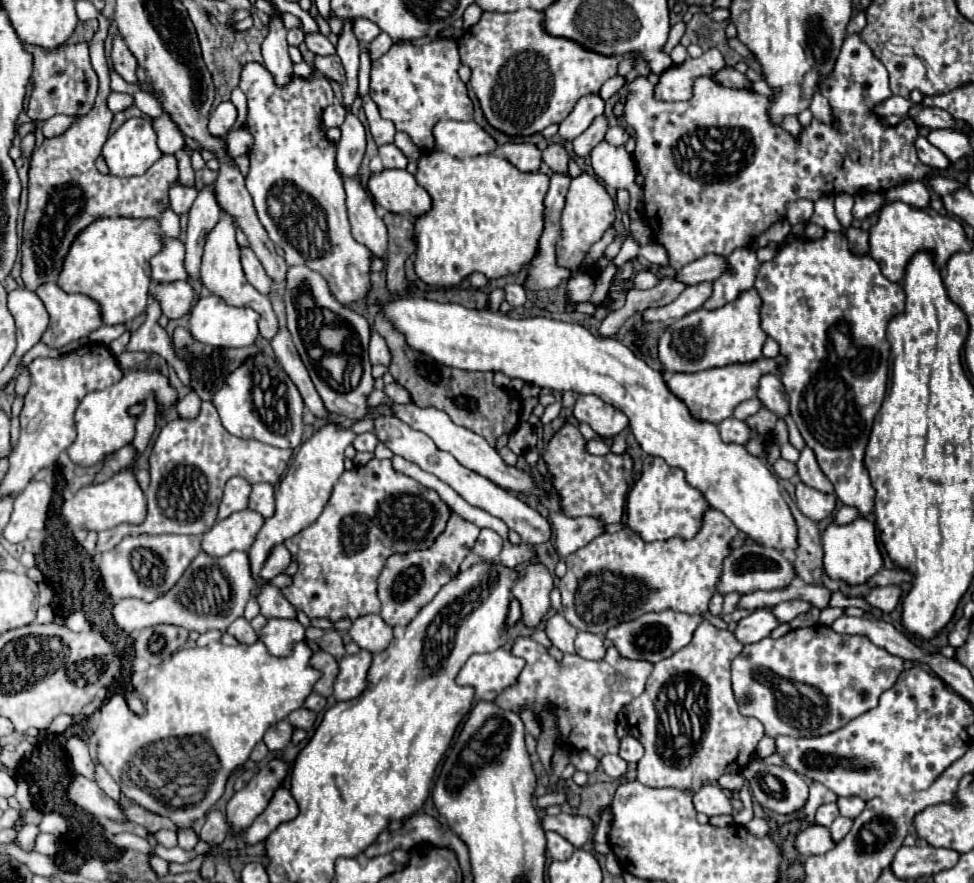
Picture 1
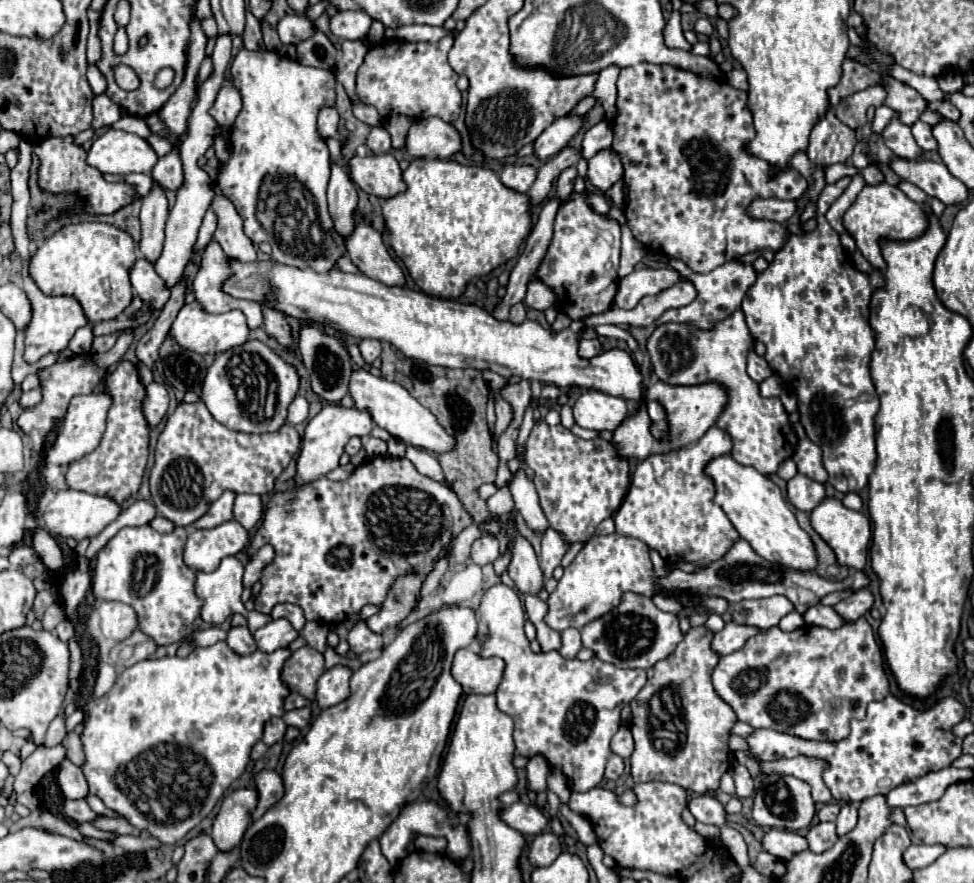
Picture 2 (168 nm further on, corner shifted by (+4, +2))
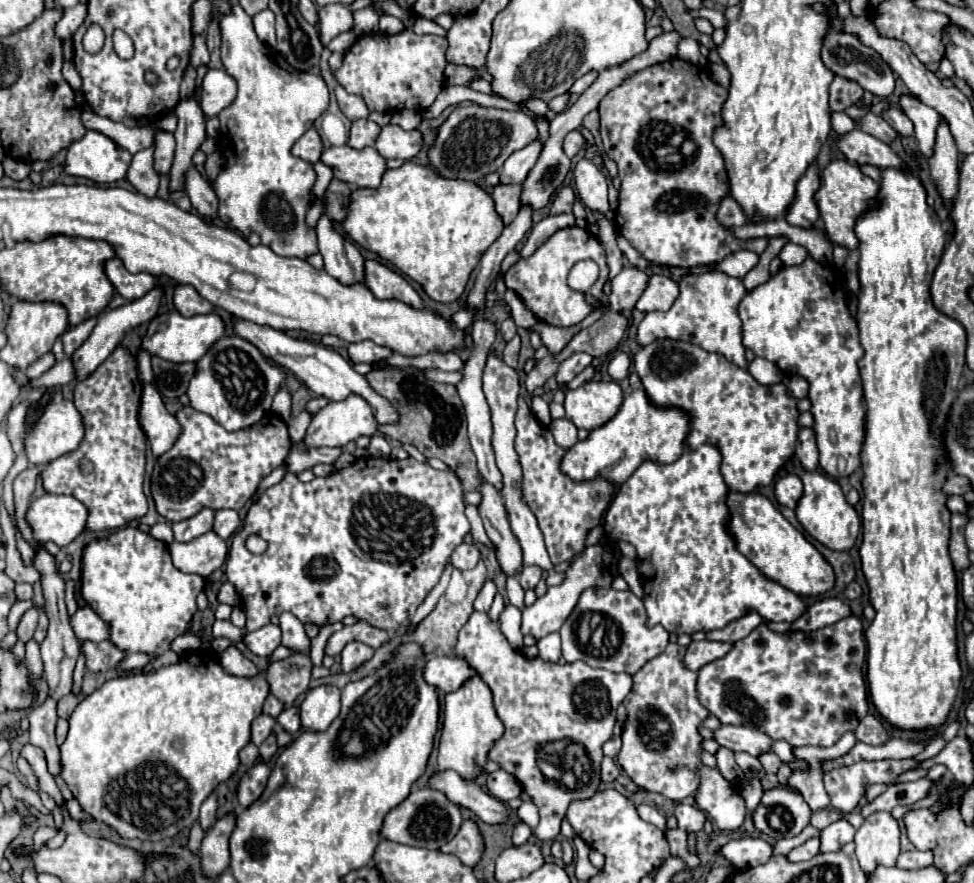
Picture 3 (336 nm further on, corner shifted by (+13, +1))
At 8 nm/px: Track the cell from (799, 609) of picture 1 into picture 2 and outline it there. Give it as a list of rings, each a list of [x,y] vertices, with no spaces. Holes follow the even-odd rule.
[[[770,596],[762,600],[742,600],[732,608],[732,622],[768,630],[780,622],[794,606],[784,596]]]

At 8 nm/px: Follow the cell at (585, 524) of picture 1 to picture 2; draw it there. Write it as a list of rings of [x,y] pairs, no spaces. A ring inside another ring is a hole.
[[[548,528],[546,536],[542,536],[542,550],[540,550],[540,568],[542,568],[544,580],[552,578],[554,568],[560,566],[560,560],[566,552],[568,548],[566,544],[562,544],[562,536],[558,536],[558,532]]]

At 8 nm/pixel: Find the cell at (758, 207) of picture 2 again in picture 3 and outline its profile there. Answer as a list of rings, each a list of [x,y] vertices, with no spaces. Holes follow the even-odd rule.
[[[725,197],[721,201],[717,219],[727,227],[743,227],[743,225],[751,223],[749,217],[745,217],[745,211],[741,209],[741,205],[737,205],[737,201],[733,201],[733,197]]]

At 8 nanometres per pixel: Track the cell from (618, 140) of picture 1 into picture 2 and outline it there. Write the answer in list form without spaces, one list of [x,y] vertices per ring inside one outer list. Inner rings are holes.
[[[598,122],[592,126],[582,140],[582,156],[590,160],[598,150],[610,148],[612,146],[612,132],[610,132],[610,122]]]

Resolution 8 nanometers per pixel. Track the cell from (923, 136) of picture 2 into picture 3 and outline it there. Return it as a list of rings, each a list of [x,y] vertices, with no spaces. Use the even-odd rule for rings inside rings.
[[[889,109],[883,113],[883,117],[889,121],[889,125],[903,137],[913,137],[913,123],[907,115],[903,115],[901,109]]]

